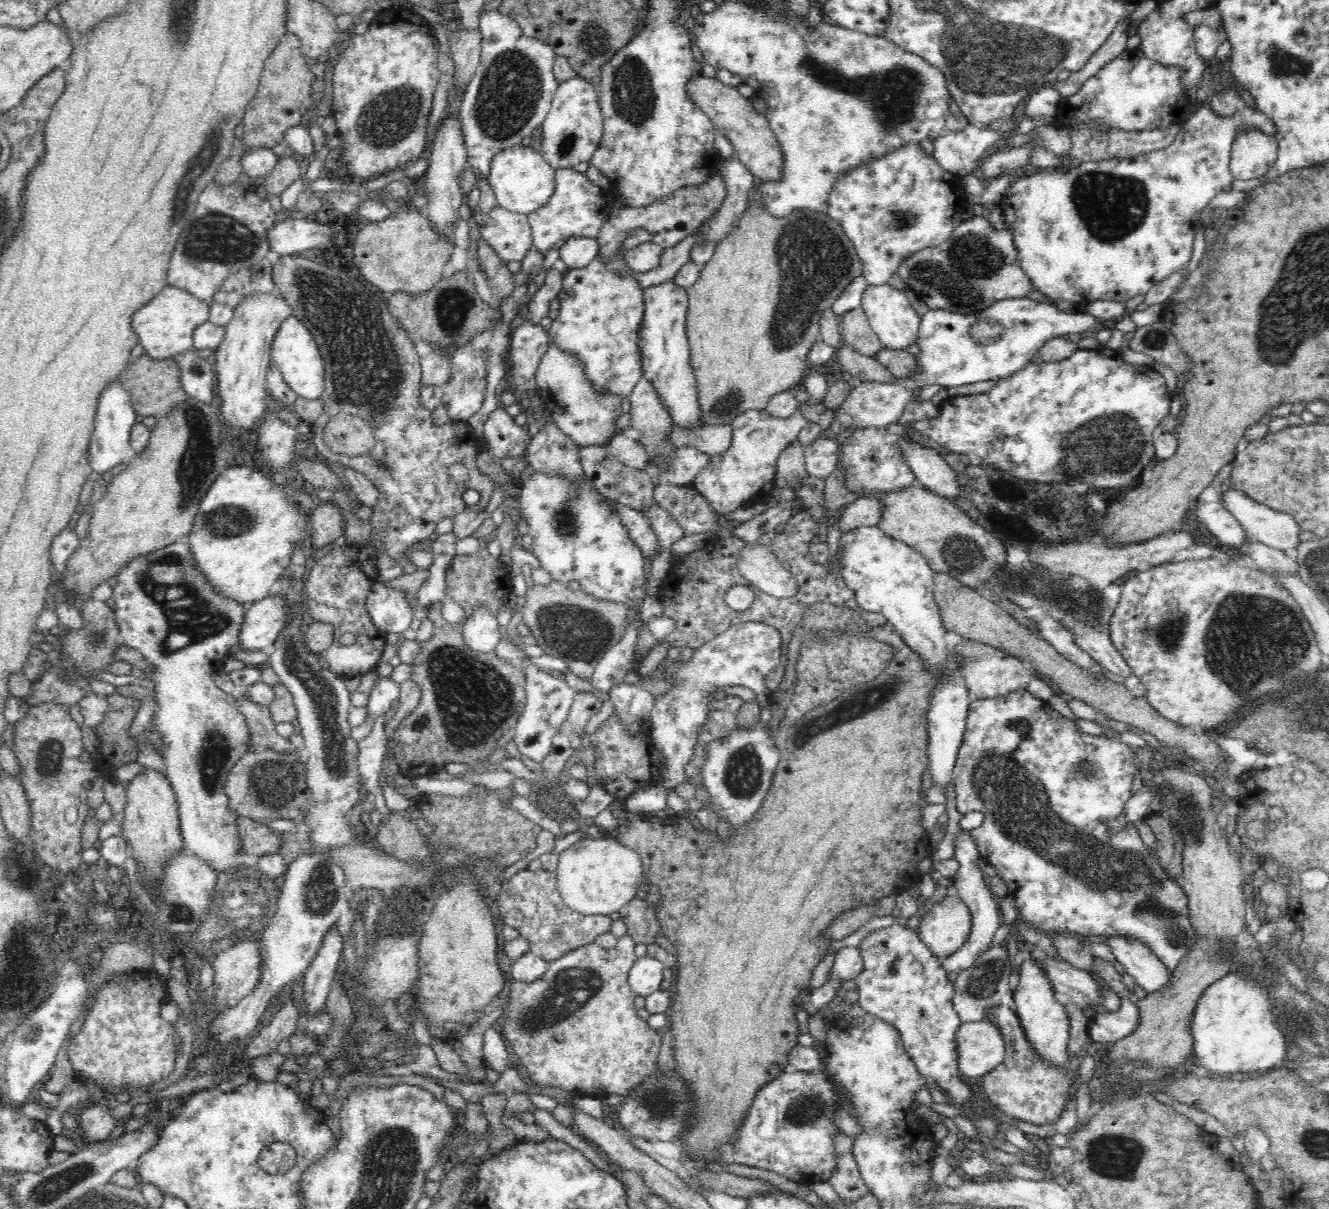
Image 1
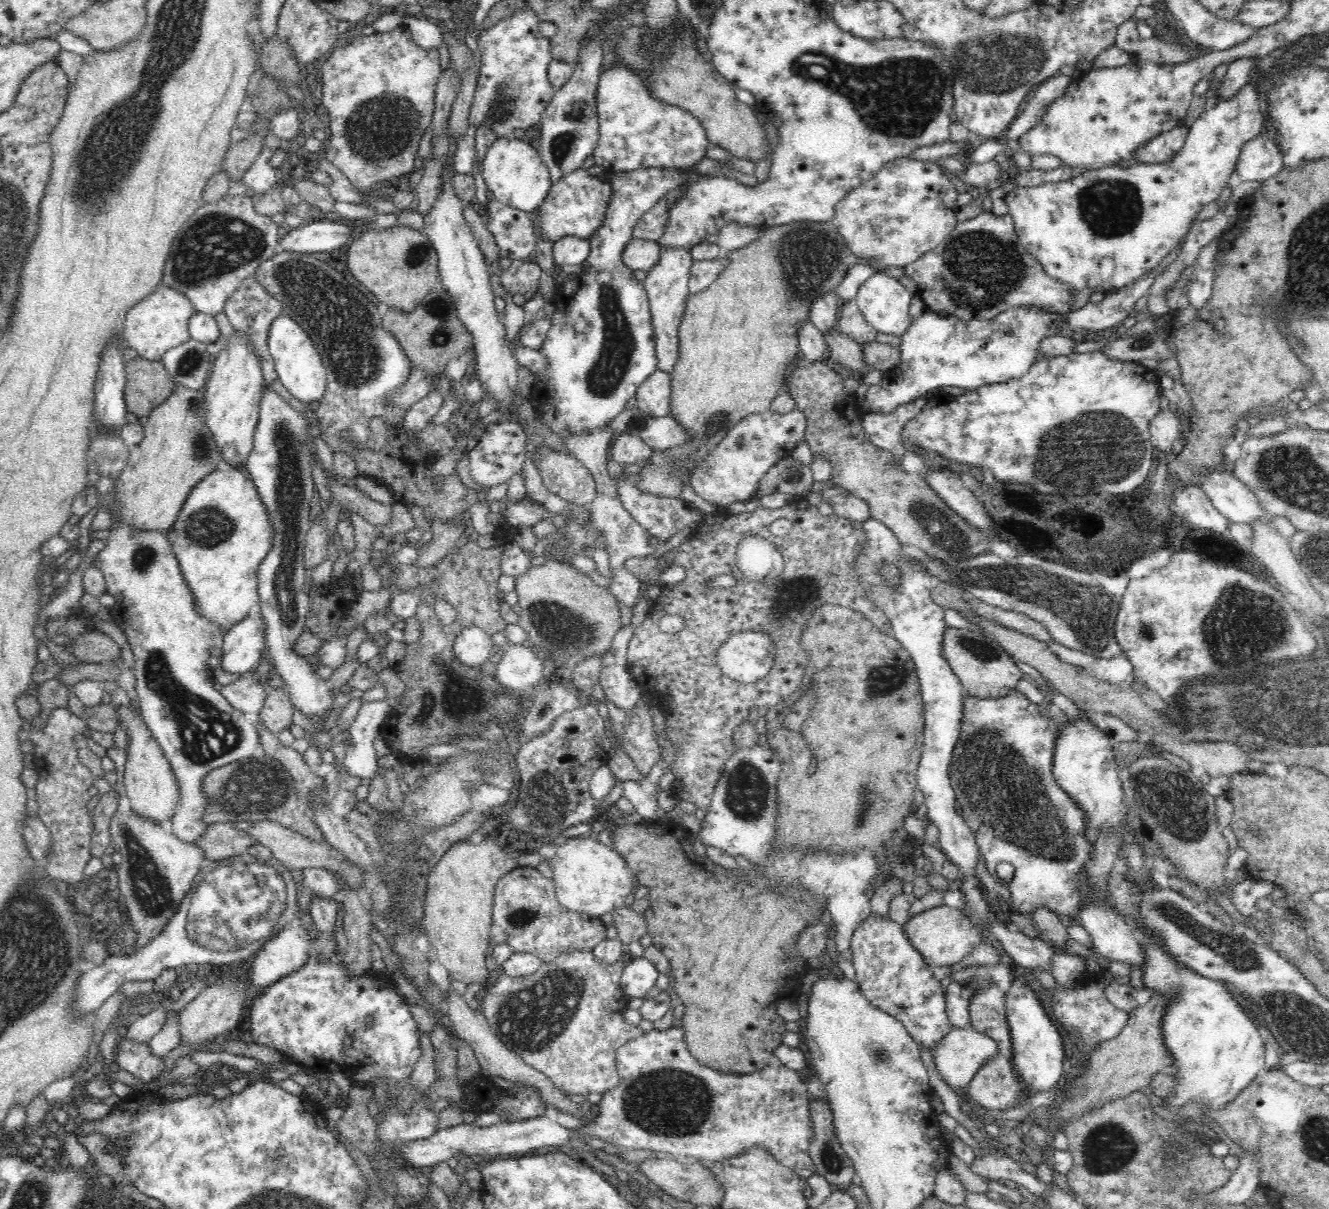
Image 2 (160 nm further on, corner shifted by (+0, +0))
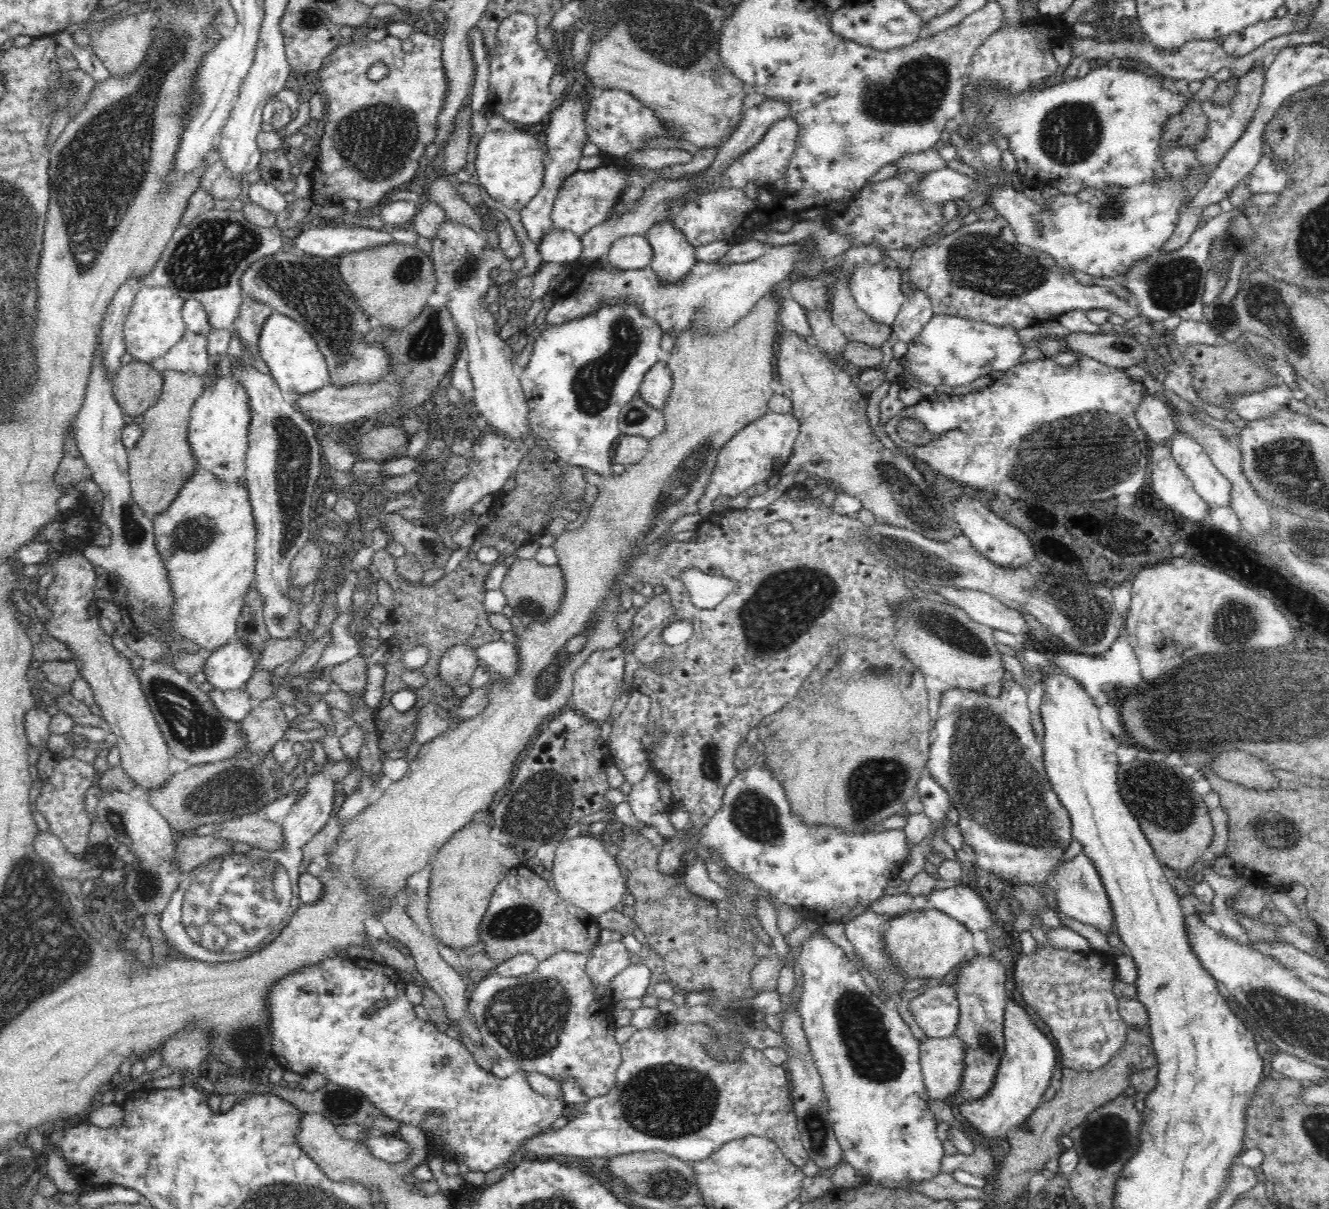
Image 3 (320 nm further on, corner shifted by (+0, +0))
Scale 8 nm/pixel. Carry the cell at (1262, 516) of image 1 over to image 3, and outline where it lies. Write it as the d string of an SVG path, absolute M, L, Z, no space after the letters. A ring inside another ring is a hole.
M1177 432L1167 443L1171 449L1171 454L1179 468L1184 472L1193 484L1194 490L1212 507L1230 507L1231 506L1231 482L1220 471L1214 467L1214 464L1203 447L1196 443L1192 437L1186 433Z

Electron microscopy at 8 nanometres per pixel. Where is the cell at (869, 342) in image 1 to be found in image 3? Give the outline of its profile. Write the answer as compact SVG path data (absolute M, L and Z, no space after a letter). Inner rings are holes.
M835 274L826 281L834 288L828 302L833 323L850 341L881 348L891 338L893 327L874 322L870 315L862 311L856 304L846 279Z

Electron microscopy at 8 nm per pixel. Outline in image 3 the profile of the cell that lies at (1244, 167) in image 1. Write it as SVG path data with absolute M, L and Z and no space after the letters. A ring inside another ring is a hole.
M1265 155L1260 158L1256 168L1251 172L1249 190L1252 194L1262 192L1276 192L1280 194L1289 183L1289 176L1279 165L1275 165Z

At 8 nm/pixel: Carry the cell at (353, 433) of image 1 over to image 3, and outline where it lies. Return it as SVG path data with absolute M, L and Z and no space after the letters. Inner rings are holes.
M377 425L369 433L351 440L363 458L371 461L388 461L393 453L409 444L409 436L396 426Z

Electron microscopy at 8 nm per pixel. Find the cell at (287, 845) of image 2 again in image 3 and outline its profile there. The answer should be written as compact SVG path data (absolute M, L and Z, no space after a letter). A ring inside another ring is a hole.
M245 814L238 818L222 821L213 835L218 838L246 842L251 847L275 851L283 847L282 826L270 822L260 814Z

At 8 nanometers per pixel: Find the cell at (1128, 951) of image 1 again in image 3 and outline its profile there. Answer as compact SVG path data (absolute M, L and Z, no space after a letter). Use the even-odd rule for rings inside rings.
M1080 853L1073 860L1064 861L1060 868L1054 870L1051 882L1061 912L1074 920L1080 920L1083 924L1090 924L1098 928L1105 933L1107 938L1109 937L1113 932L1112 928L1116 926L1116 921L1114 921L1112 905L1110 905L1108 893L1104 889L1102 878L1090 858L1086 857L1084 853Z

